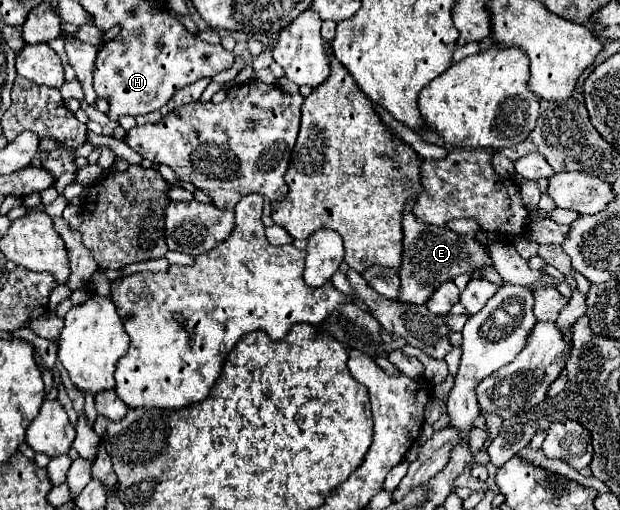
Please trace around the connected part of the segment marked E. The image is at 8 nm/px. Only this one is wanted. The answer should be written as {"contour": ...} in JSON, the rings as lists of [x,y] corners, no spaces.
{"contour":[[[417,200],[410,201],[403,211],[403,263],[401,263],[401,295],[399,301],[407,303],[425,303],[431,293],[445,281],[453,281],[457,275],[471,275],[473,279],[481,277],[481,267],[493,265],[489,249],[473,237],[457,235],[447,227],[435,227],[413,217],[412,209]]]}

